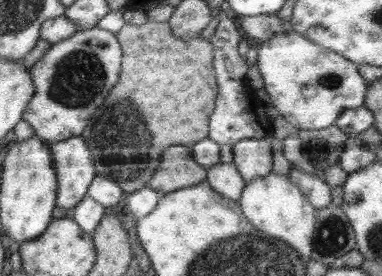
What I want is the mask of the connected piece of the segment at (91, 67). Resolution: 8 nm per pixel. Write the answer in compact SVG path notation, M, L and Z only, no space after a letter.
M93 27L89 30L79 30L73 36L61 42L52 44L43 57L33 64L31 77L36 82L37 92L29 103L28 110L23 114L23 120L34 129L34 135L44 138L45 142L59 143L79 136L89 120L95 114L95 108L103 104L113 84L119 80L121 70L121 48L115 40L115 34L109 30Z

